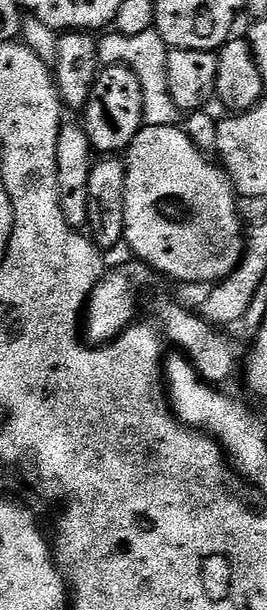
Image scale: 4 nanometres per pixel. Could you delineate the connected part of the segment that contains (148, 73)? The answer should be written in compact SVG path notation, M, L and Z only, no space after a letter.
M154 28L141 32L138 36L122 36L115 32L108 32L99 39L99 65L126 66L138 76L138 84L142 90L142 112L144 126L176 126L181 121L182 112L174 104L168 91L168 77L166 76L166 60L169 47L162 40L162 36Z

